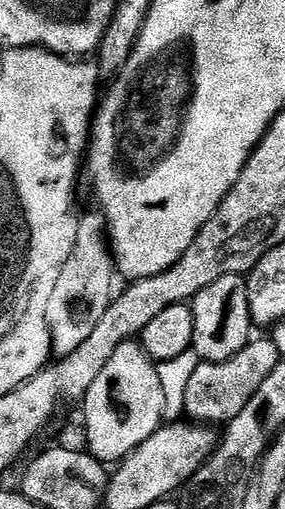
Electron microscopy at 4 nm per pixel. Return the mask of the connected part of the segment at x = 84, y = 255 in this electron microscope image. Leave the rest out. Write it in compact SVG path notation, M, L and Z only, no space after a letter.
M95 209L88 215L78 218L75 225L75 244L69 253L69 261L65 261L65 269L61 269L61 277L57 277L57 285L53 285L53 294L49 296L49 309L47 310L47 324L51 334L51 349L56 356L62 357L73 353L81 347L81 341L97 329L97 321L105 317L105 309L109 309L113 298L111 291L111 278L116 278L117 268L109 250L109 236L106 232L106 219Z

